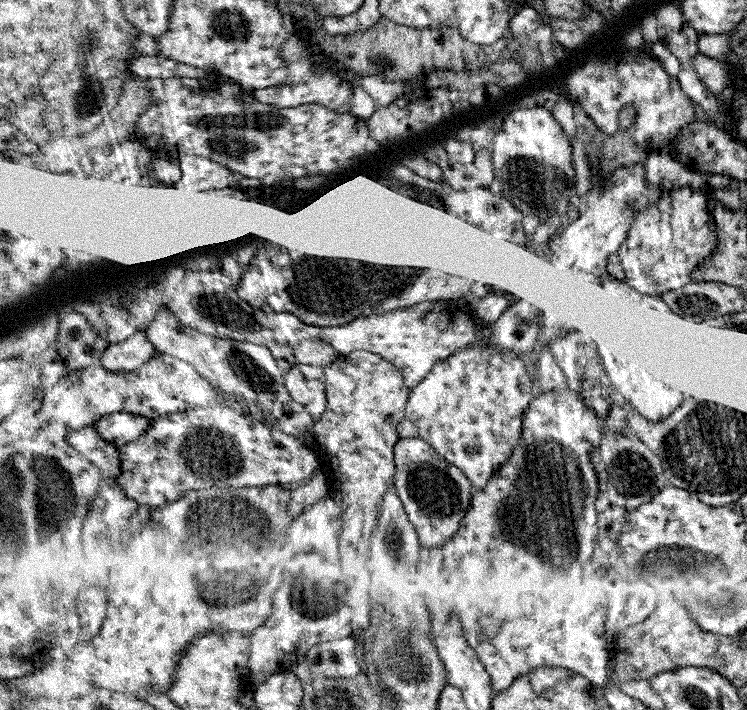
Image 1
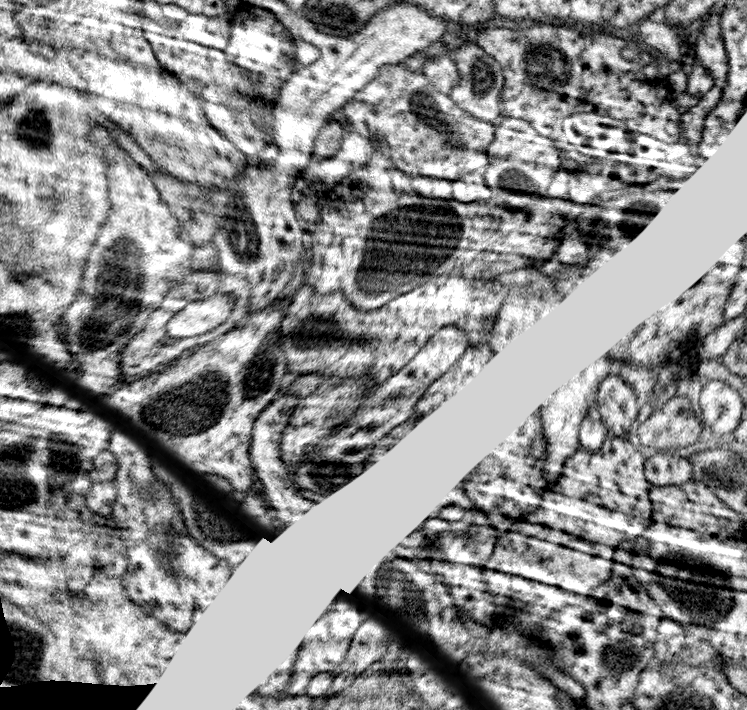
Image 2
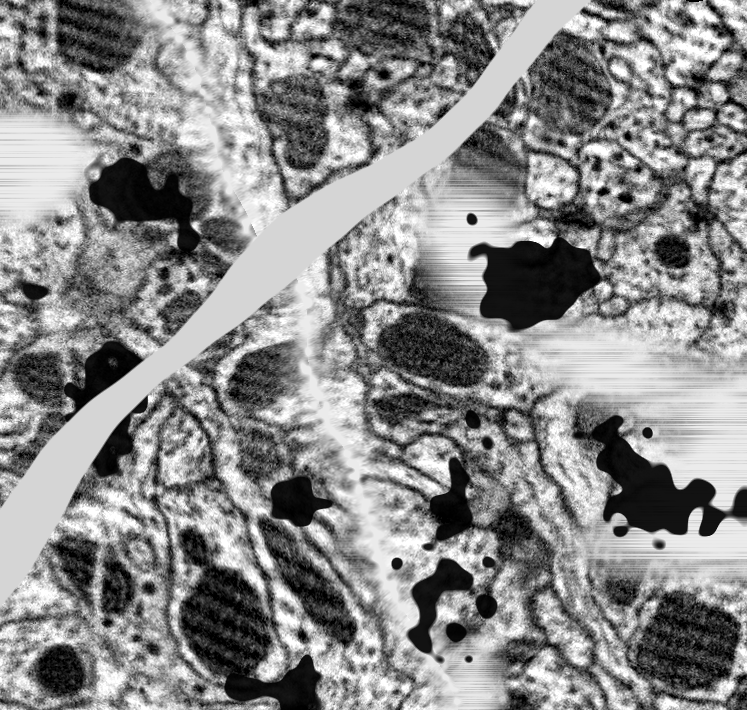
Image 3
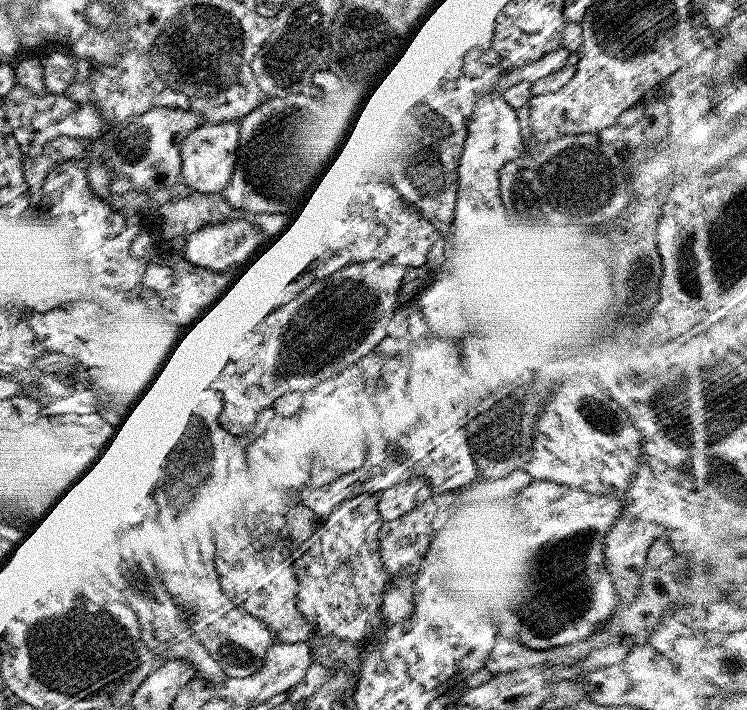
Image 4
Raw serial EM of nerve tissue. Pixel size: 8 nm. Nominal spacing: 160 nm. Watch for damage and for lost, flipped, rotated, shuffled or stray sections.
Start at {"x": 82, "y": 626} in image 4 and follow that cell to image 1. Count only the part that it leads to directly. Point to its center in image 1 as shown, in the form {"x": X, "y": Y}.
{"x": 711, "y": 709}

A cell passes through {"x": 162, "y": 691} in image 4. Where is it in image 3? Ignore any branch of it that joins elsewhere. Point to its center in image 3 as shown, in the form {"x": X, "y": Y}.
{"x": 575, "y": 643}

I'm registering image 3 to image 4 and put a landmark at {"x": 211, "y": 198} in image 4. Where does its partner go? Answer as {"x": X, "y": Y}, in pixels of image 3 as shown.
{"x": 549, "y": 216}

